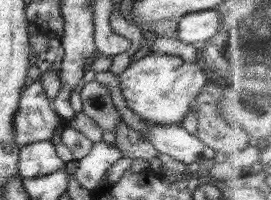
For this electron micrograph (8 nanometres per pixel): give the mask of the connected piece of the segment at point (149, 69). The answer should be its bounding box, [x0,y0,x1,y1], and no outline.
[119,53,210,126]

